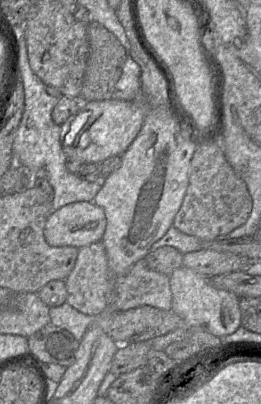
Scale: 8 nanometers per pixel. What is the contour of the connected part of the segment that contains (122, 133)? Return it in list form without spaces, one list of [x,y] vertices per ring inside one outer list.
[[[109,99],[82,102],[81,108],[61,125],[60,142],[62,148],[67,157],[76,158],[82,162],[102,163],[107,158],[122,155],[140,132],[146,114],[147,108],[135,100]]]

